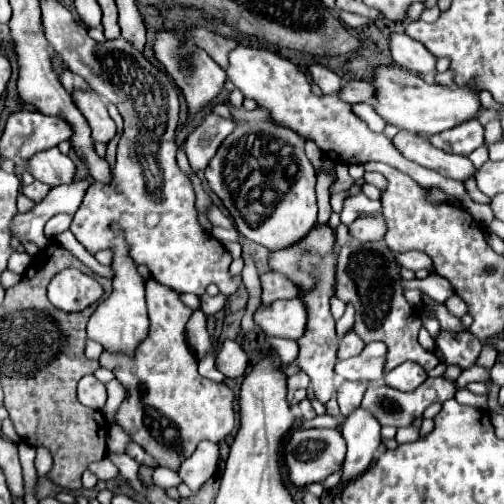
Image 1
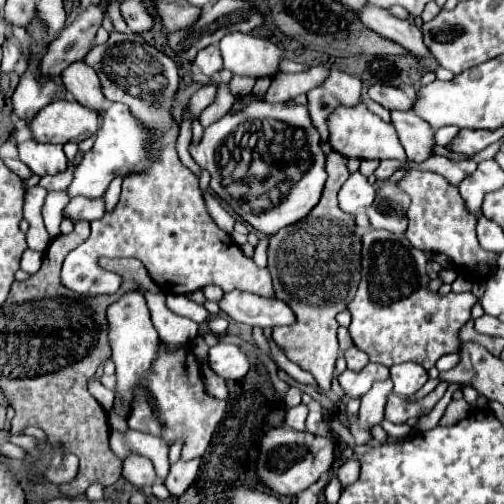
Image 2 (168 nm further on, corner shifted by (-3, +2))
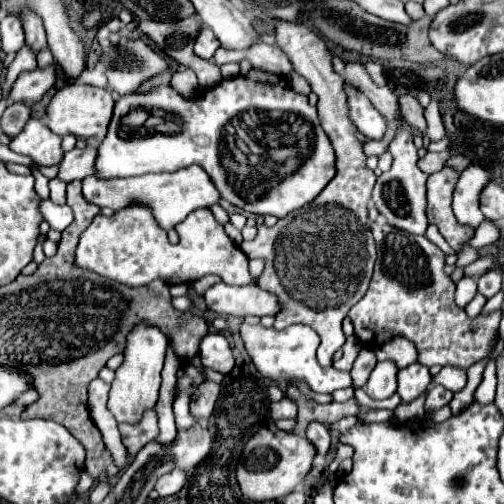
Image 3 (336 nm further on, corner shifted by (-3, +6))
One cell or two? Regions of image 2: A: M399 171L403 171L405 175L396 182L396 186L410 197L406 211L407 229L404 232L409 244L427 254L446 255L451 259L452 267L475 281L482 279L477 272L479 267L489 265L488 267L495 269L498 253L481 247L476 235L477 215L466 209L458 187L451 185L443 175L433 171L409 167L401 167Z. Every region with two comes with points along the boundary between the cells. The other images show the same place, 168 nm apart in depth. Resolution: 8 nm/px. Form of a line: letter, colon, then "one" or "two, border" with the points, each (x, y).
A: one

